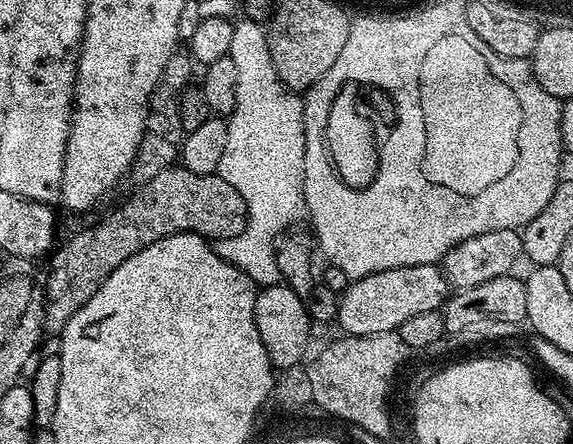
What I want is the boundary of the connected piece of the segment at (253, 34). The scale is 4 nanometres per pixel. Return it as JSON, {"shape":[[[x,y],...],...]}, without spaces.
{"shape":[[[239,18],[234,21],[233,42],[229,46],[233,63],[237,66],[237,102],[227,120],[229,143],[221,158],[217,175],[225,178],[247,207],[247,225],[237,238],[220,240],[214,245],[215,253],[233,266],[242,270],[256,286],[280,283],[279,267],[275,261],[277,241],[288,230],[294,229],[307,211],[303,193],[305,174],[305,118],[303,117],[303,96],[287,88],[269,58],[267,29],[260,21]]]}

